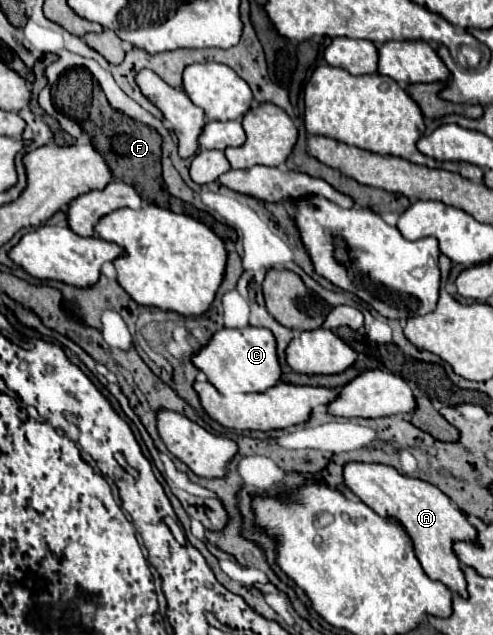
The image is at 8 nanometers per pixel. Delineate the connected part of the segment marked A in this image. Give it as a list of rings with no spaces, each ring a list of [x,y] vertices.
[[[351,461],[343,467],[343,483],[349,491],[353,491],[365,505],[369,505],[381,517],[395,517],[411,535],[415,545],[415,555],[423,567],[423,571],[441,583],[445,583],[451,591],[467,597],[467,581],[461,571],[461,563],[453,553],[453,541],[469,541],[473,543],[477,537],[475,527],[467,521],[463,511],[435,485],[399,473],[391,465],[383,463],[359,463]]]

